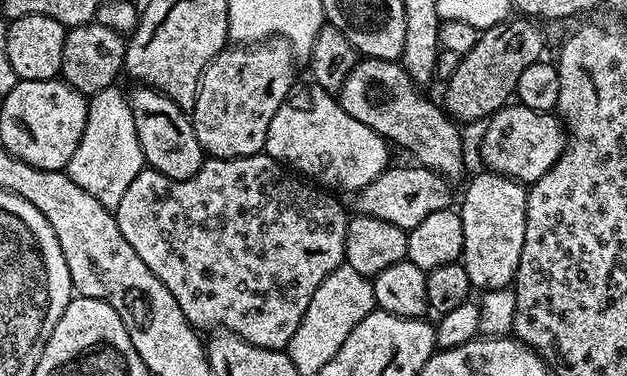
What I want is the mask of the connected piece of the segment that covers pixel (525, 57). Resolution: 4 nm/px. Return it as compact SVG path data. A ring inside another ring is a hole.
M510 18L503 24L484 29L481 36L469 48L466 56L458 59L445 88L443 108L454 121L484 121L498 109L510 103L517 91L519 74L542 57L541 36L538 30L523 20Z

